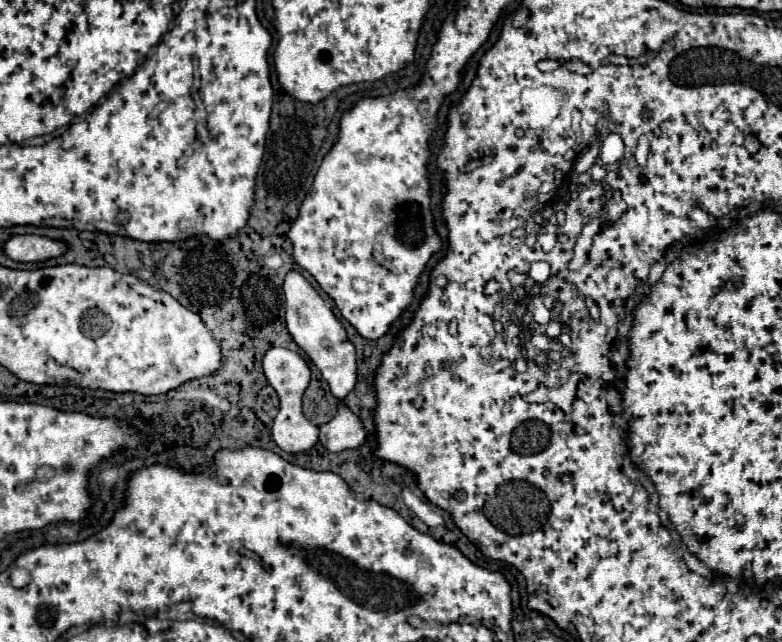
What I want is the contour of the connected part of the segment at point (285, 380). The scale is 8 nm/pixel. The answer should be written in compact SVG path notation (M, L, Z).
M270 348L264 354L262 366L264 366L264 374L266 374L268 384L276 390L276 394L280 398L280 408L278 408L278 414L274 418L274 426L271 428L271 436L274 438L274 442L284 452L290 452L290 454L310 450L318 442L318 428L314 424L310 424L302 414L302 394L310 382L310 368L308 368L306 360L292 350Z

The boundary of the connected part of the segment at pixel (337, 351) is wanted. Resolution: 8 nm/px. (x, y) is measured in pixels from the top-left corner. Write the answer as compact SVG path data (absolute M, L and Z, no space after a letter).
M288 272L284 280L286 294L286 328L294 342L308 354L308 358L322 372L334 396L344 398L356 384L356 348L348 340L344 326L334 312L324 304L320 294L298 272Z

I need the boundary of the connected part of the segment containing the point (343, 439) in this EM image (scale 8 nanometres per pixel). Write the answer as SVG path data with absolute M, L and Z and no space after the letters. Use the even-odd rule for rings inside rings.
M338 406L338 414L328 424L320 426L320 444L330 452L342 452L348 448L358 448L366 442L366 430L358 416L354 416L346 406Z

